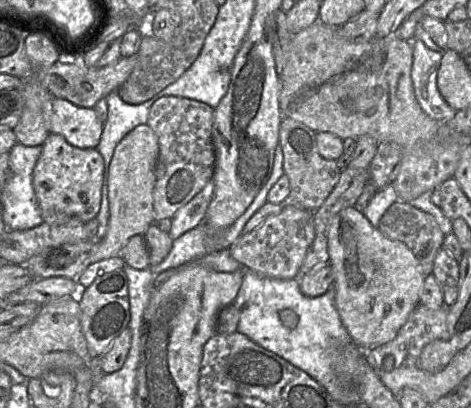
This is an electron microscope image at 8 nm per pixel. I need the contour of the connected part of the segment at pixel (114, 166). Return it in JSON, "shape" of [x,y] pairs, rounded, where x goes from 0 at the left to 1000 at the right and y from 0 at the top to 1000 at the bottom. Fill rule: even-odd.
{"shape":[[[314,304],[287,311],[246,358],[231,412],[229,488],[234,539],[223,581],[214,588],[134,598],[104,605],[68,627],[45,652],[74,684],[106,679],[166,681],[191,650],[255,627],[274,586],[306,576],[327,547],[325,468],[331,446],[331,400],[338,382],[338,346]]]}

